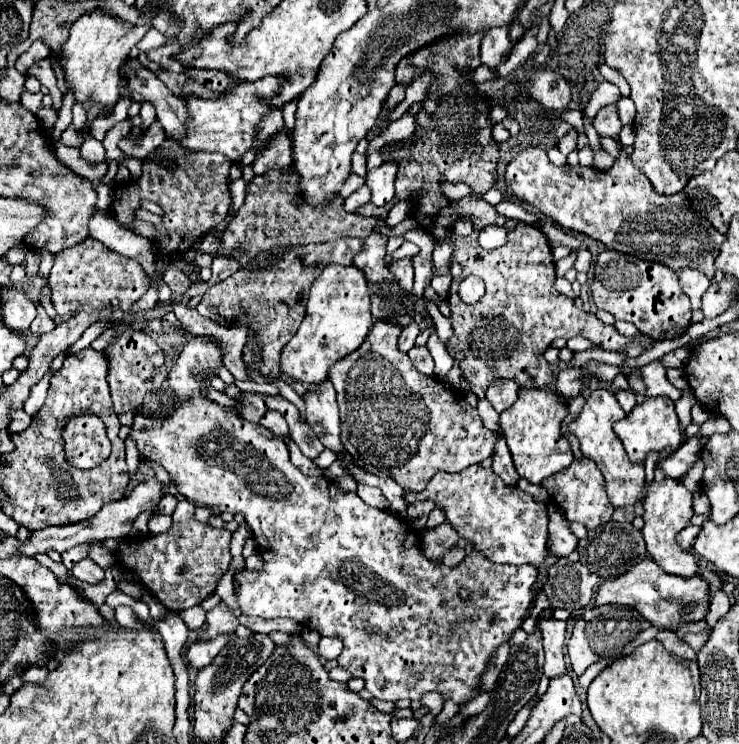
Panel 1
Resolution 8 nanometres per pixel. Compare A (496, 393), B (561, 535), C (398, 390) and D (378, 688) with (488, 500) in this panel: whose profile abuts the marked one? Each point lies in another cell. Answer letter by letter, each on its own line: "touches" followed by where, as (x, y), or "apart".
A: apart
B: touches (547, 529)
C: touches (437, 472)
D: touches (502, 563)

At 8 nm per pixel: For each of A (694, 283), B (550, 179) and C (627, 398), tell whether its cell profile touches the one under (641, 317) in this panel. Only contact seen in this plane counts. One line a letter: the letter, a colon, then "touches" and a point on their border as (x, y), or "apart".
A: touches (682, 290)
B: touches (642, 258)
C: apart

